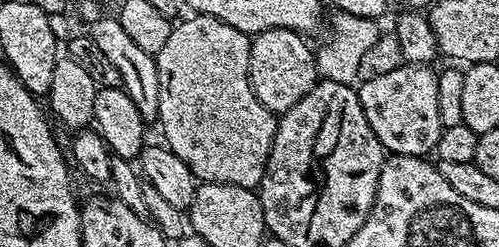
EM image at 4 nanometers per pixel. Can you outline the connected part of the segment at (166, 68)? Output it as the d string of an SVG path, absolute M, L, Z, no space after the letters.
M193 16L187 21L179 20L171 28L168 43L164 43L156 54L160 79L157 124L162 125L165 144L184 159L184 163L188 163L199 182L215 181L218 185L239 185L257 190L262 184L262 176L266 174L276 117L261 105L250 86L251 38L215 17Z

